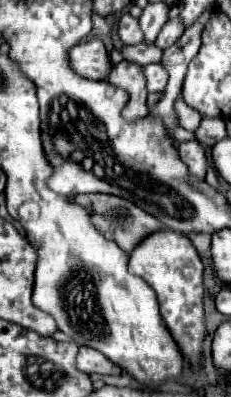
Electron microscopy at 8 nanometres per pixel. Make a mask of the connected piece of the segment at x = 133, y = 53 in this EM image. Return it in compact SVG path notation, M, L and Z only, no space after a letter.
M139 43L139 45L125 45L123 47L123 57L125 59L133 59L135 63L139 63L139 65L147 65L147 63L159 63L161 61L161 55L163 55L163 51L159 49L159 47L155 47L153 43L151 45L147 45L147 43Z

